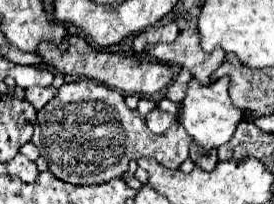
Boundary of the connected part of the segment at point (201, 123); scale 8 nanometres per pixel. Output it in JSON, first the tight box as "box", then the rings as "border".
{"box":[181,77,243,151],"border":[[[221,77],[219,81],[207,85],[207,87],[197,83],[197,79],[193,79],[189,83],[187,97],[183,99],[181,123],[183,123],[185,131],[193,137],[193,141],[197,141],[205,151],[225,145],[233,137],[237,123],[241,119],[243,119],[243,111],[233,107],[233,103],[229,99],[229,77]]]}

